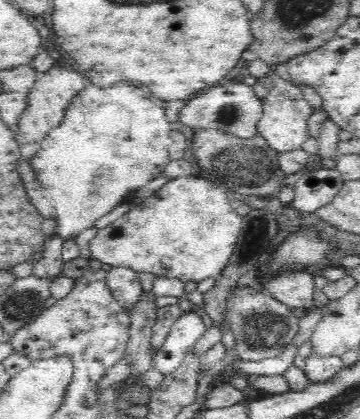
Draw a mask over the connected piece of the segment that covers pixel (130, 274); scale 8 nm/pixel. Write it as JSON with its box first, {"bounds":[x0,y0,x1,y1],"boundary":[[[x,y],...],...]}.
{"bounds":[106,267,144,314],"boundary":[[[111,267],[106,274],[106,283],[113,297],[129,314],[144,291],[137,274],[138,272],[127,267]]]}

